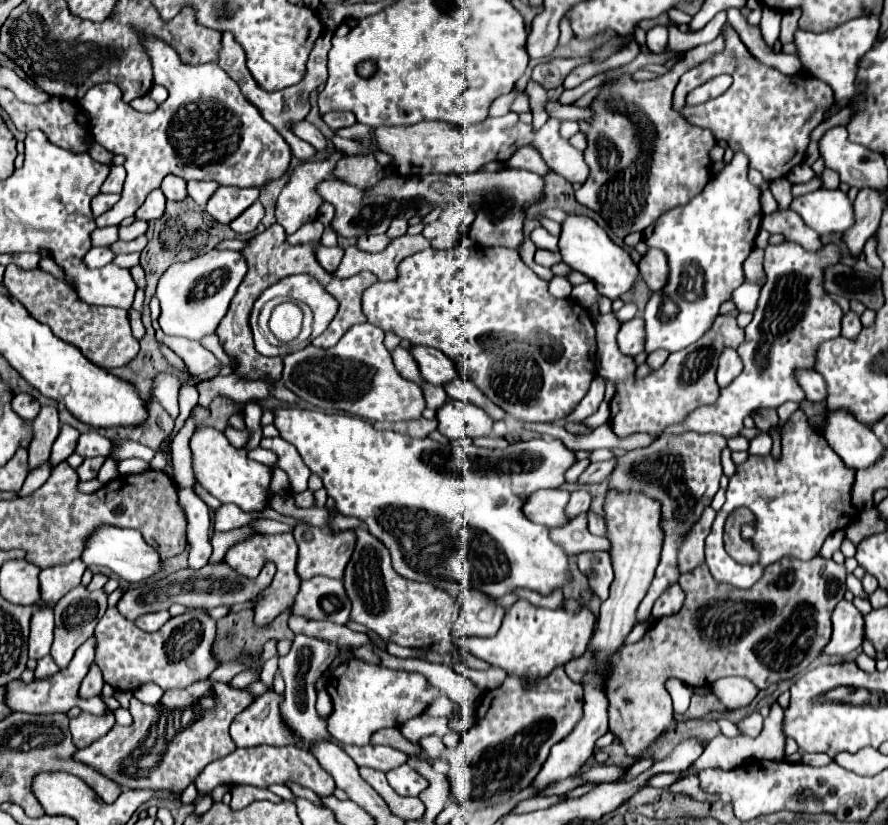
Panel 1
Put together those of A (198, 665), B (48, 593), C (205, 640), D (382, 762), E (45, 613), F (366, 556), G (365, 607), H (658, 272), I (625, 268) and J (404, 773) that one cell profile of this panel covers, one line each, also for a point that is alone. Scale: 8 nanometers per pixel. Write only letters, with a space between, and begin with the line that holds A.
A C
B
D
E
F G
H
I
J

